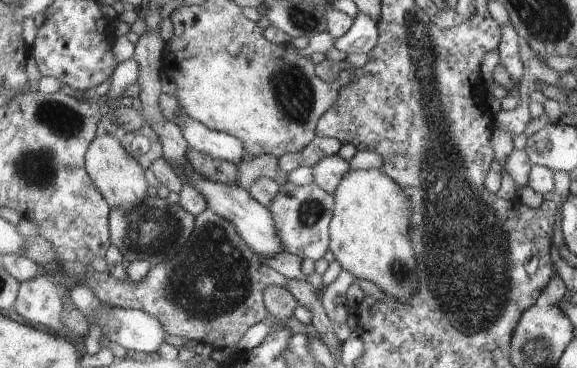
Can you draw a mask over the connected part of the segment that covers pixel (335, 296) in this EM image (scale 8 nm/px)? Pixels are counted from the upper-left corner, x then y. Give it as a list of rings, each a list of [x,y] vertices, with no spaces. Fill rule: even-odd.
[[[346,269],[341,270],[336,279],[326,286],[320,297],[321,306],[333,323],[346,324],[349,318],[348,291],[355,284],[356,277]]]

